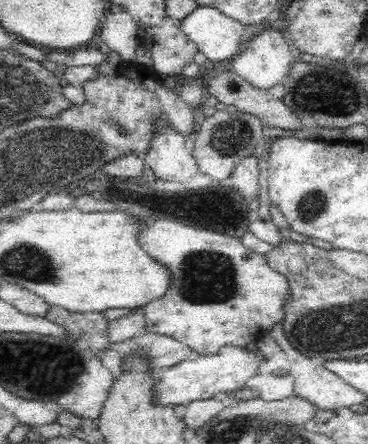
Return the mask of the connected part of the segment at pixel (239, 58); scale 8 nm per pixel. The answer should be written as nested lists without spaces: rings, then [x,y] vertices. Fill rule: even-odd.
[[[266,30],[258,37],[249,40],[245,49],[235,55],[229,66],[254,88],[269,90],[284,79],[295,60],[296,54],[293,53],[291,43],[282,30],[277,32]]]

